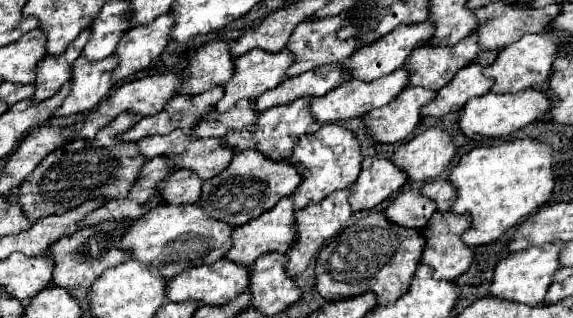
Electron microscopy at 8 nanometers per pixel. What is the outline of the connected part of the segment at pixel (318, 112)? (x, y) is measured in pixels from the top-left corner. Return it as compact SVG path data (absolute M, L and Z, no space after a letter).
M396 69L394 73L380 77L378 81L370 81L370 83L350 79L346 83L338 85L336 89L332 89L328 95L310 99L310 111L318 123L338 123L338 121L346 121L346 119L356 119L376 107L388 105L406 87L406 79L408 79L408 73L404 69Z

